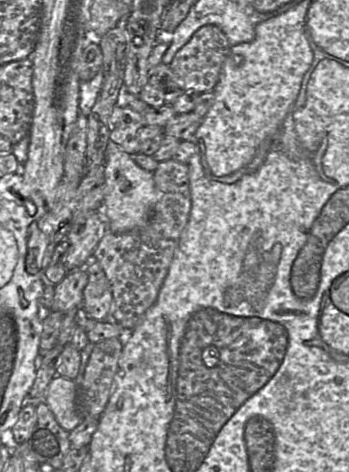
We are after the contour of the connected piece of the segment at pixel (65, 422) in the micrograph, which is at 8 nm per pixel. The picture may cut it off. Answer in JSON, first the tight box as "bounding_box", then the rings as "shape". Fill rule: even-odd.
{"bounding_box":[44,375,83,432],"shape":[[[56,375],[44,396],[44,401],[57,422],[69,432],[83,421],[77,406],[77,393],[78,386],[74,380]]]}

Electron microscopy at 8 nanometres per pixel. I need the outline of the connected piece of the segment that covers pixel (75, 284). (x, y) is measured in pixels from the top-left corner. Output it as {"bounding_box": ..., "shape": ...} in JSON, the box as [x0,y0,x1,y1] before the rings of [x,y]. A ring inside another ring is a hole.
{"bounding_box":[50,268,88,314],"shape":[[[85,268],[67,272],[60,283],[55,286],[55,295],[50,312],[64,314],[79,308],[83,304],[83,291],[88,282]]]}

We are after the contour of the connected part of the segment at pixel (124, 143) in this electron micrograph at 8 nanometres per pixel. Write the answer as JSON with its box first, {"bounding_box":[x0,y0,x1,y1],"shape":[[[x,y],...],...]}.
{"bounding_box":[110,104,144,155],"shape":[[[117,104],[110,116],[110,140],[130,155],[139,154],[138,130],[144,124],[141,113]]]}

